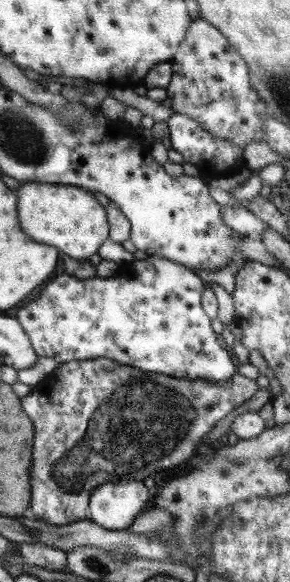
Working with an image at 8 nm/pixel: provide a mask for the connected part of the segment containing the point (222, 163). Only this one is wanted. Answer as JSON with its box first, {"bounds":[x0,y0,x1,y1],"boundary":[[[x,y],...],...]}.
{"bounds":[167,113,245,182],"boundary":[[[174,113],[167,119],[170,131],[170,141],[172,149],[182,154],[185,163],[191,163],[198,168],[199,178],[204,182],[217,178],[224,178],[236,174],[245,167],[245,157],[243,149],[227,141],[222,137],[211,135],[206,128],[195,118],[188,117],[185,113]]]}

